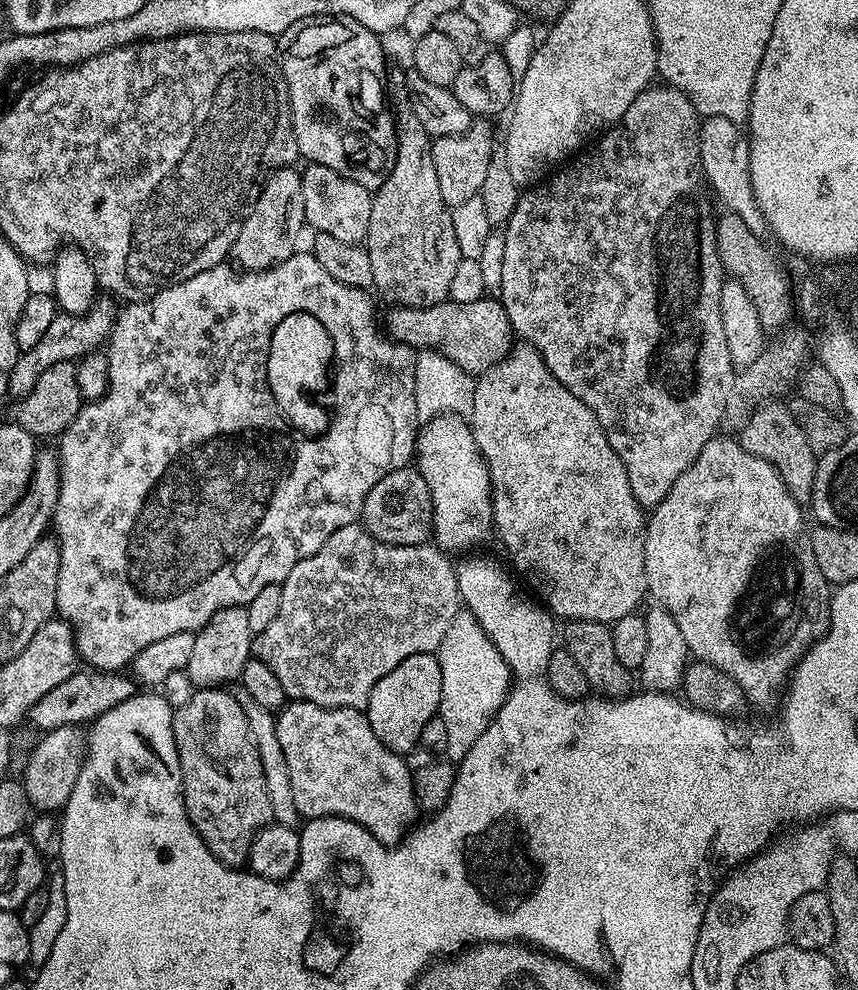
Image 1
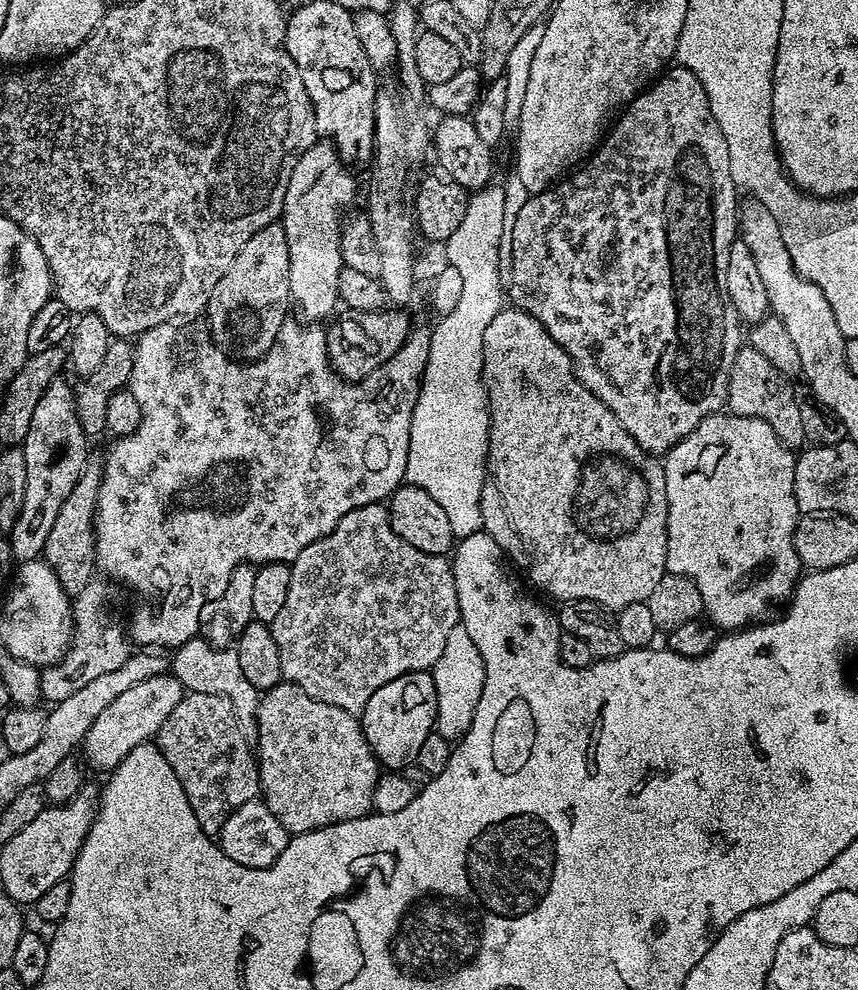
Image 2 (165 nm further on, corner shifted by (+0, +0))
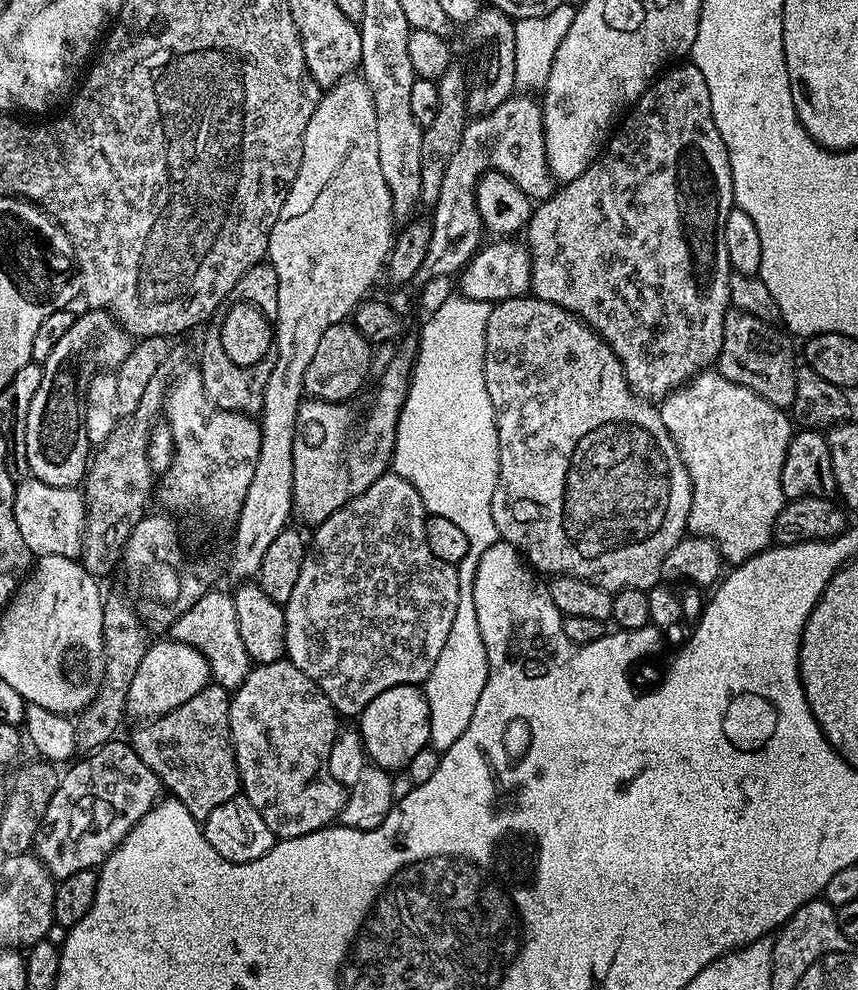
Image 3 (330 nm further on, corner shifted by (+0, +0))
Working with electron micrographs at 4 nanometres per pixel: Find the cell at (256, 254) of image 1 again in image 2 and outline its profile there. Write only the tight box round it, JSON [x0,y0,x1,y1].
[206,223,290,362]

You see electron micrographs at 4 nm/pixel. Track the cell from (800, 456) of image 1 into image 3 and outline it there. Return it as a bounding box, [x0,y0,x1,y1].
[718,308,798,409]

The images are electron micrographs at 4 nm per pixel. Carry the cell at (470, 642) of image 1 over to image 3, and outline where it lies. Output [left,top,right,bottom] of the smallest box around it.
[422,586,487,750]

